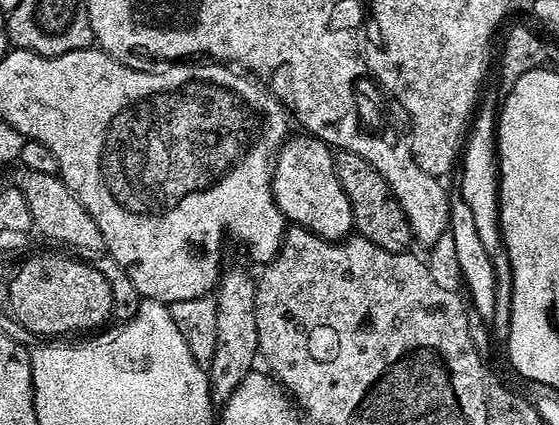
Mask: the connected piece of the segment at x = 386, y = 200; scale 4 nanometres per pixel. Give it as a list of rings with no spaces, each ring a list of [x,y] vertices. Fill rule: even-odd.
[[[336,150],[334,157],[335,176],[341,189],[345,189],[345,197],[349,197],[354,230],[364,239],[373,241],[373,245],[381,249],[407,251],[413,243],[409,221],[397,197],[393,197],[391,187],[385,181],[385,177],[381,177],[381,173],[377,173],[377,169],[373,169],[373,165],[365,161],[365,157],[357,157],[357,153],[352,151]]]

